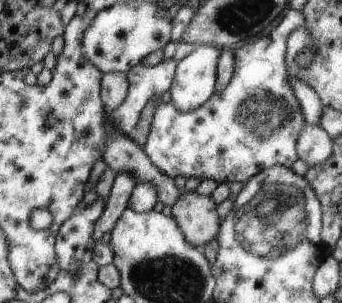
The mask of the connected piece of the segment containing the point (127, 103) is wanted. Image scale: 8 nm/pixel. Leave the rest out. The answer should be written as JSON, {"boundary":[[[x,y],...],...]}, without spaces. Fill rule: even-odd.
{"boundary":[[[164,58],[156,66],[146,66],[140,61],[127,72],[128,94],[124,102],[112,111],[112,118],[125,135],[128,136],[138,124],[148,100],[152,96],[159,99],[162,93],[170,90],[178,63],[173,58]]]}

